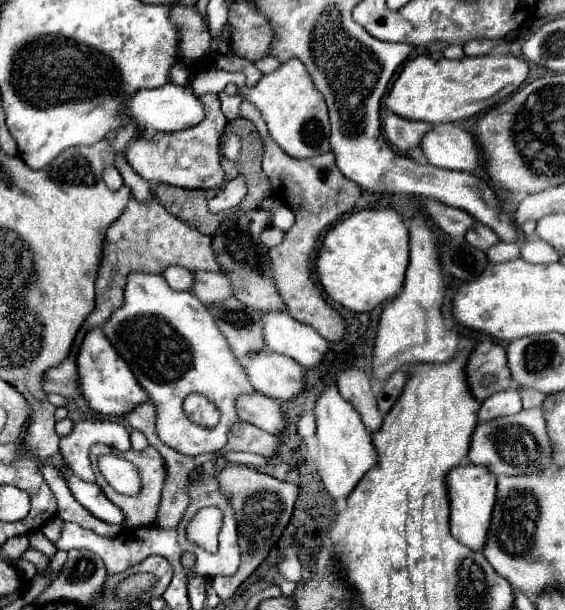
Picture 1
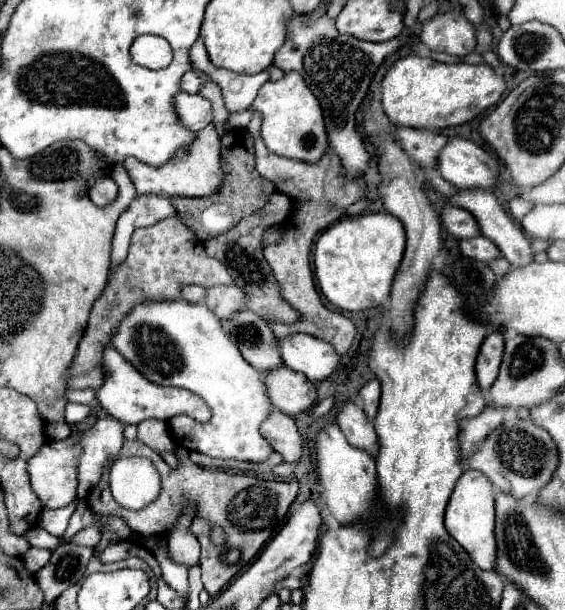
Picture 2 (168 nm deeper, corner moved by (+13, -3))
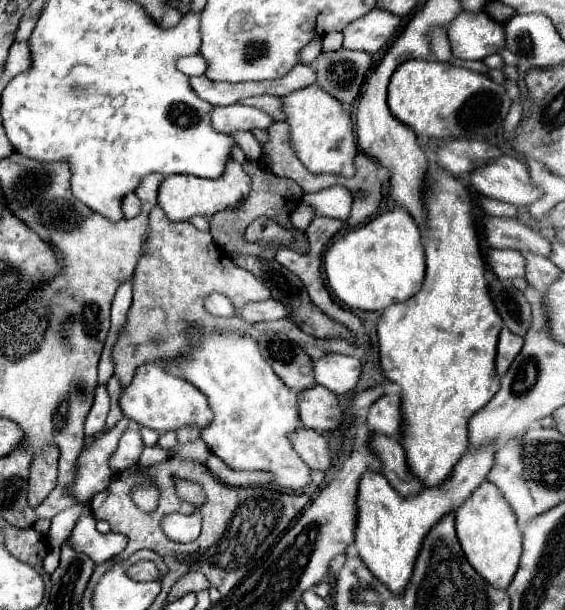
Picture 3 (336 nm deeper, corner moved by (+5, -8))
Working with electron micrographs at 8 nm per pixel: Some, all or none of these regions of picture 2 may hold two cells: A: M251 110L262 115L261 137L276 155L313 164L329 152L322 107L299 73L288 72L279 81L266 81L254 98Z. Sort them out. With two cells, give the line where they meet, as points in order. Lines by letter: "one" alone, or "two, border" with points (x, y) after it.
A: one

